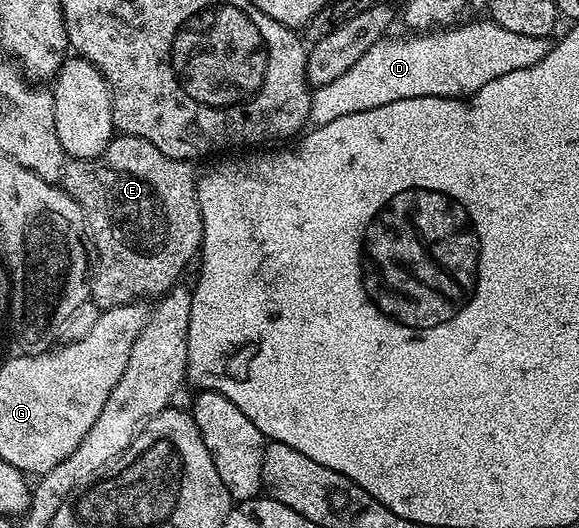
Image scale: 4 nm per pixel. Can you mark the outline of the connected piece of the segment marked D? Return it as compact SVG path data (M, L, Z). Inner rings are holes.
M493 20L461 26L427 36L410 36L404 42L383 40L368 48L368 52L364 52L344 76L332 80L332 84L317 87L311 93L313 125L332 124L332 120L340 116L380 108L401 98L462 98L500 76L508 76L508 72L520 72L520 68L544 60L548 49L547 39L520 36Z

